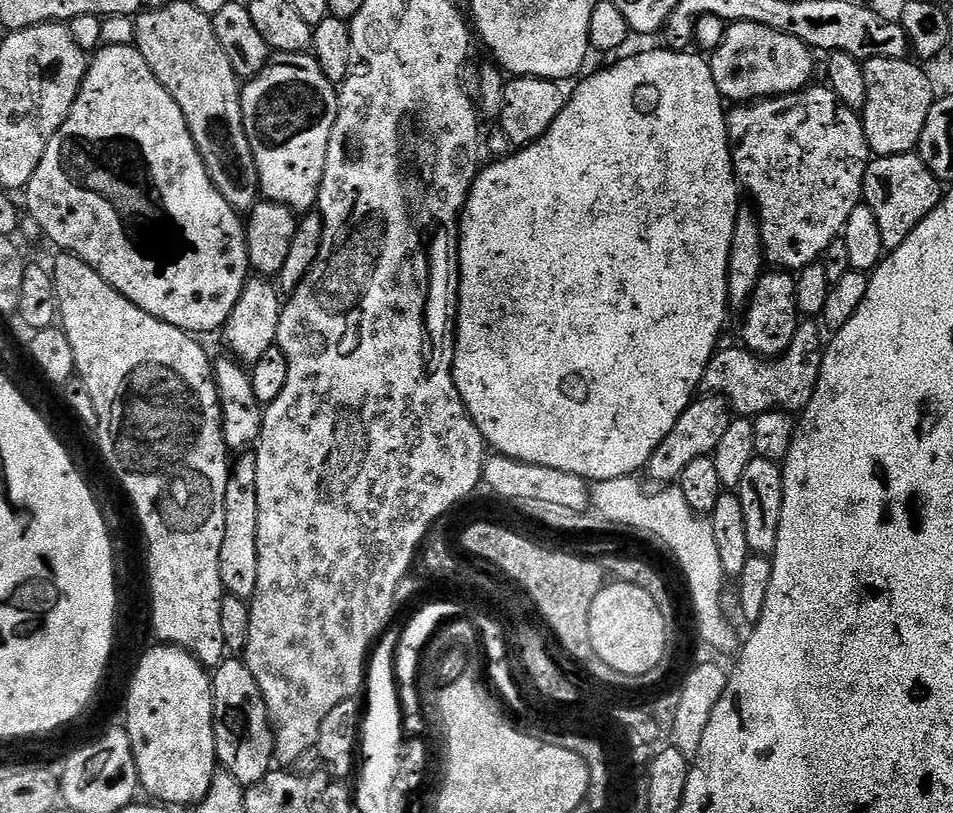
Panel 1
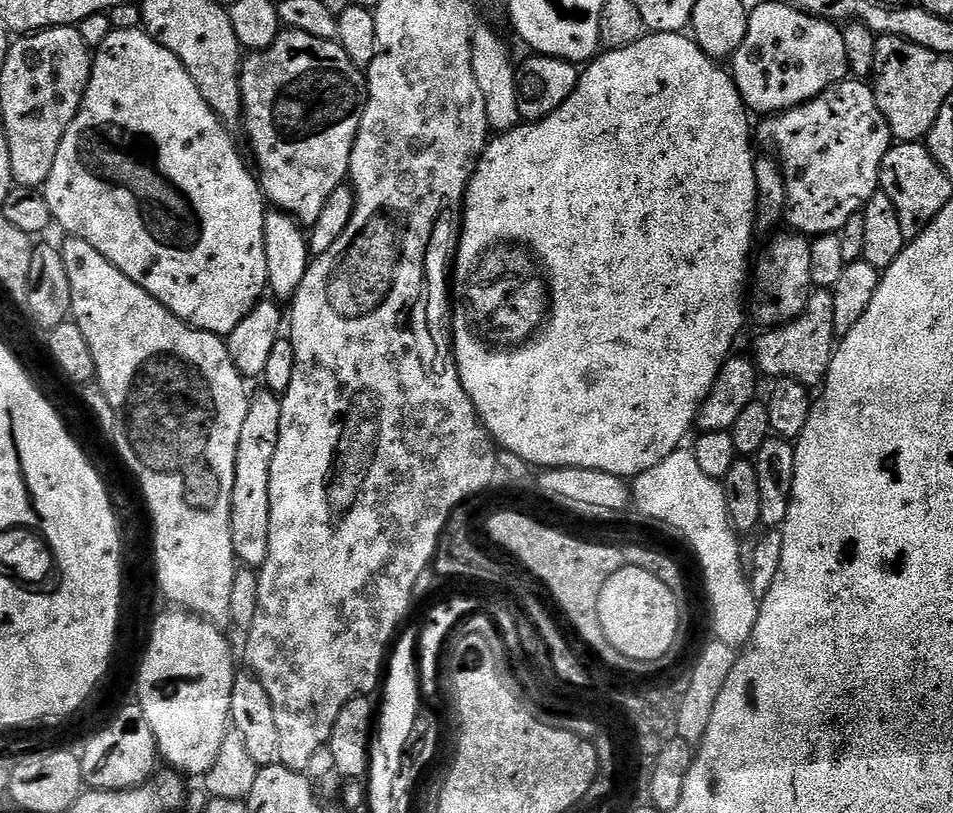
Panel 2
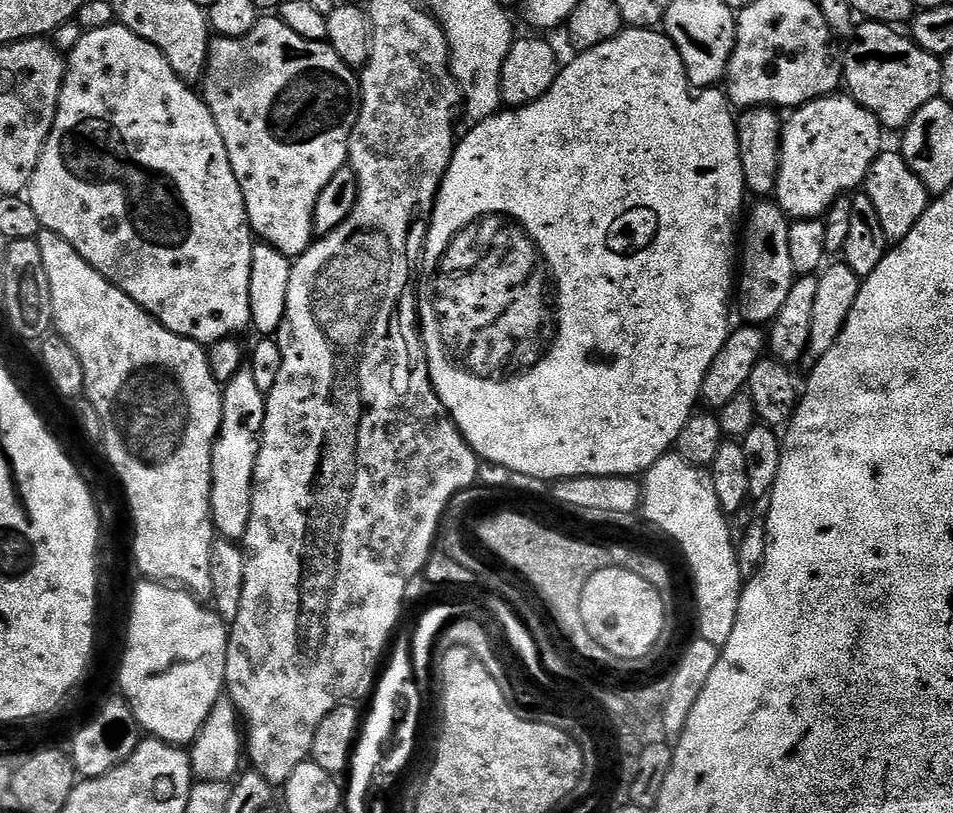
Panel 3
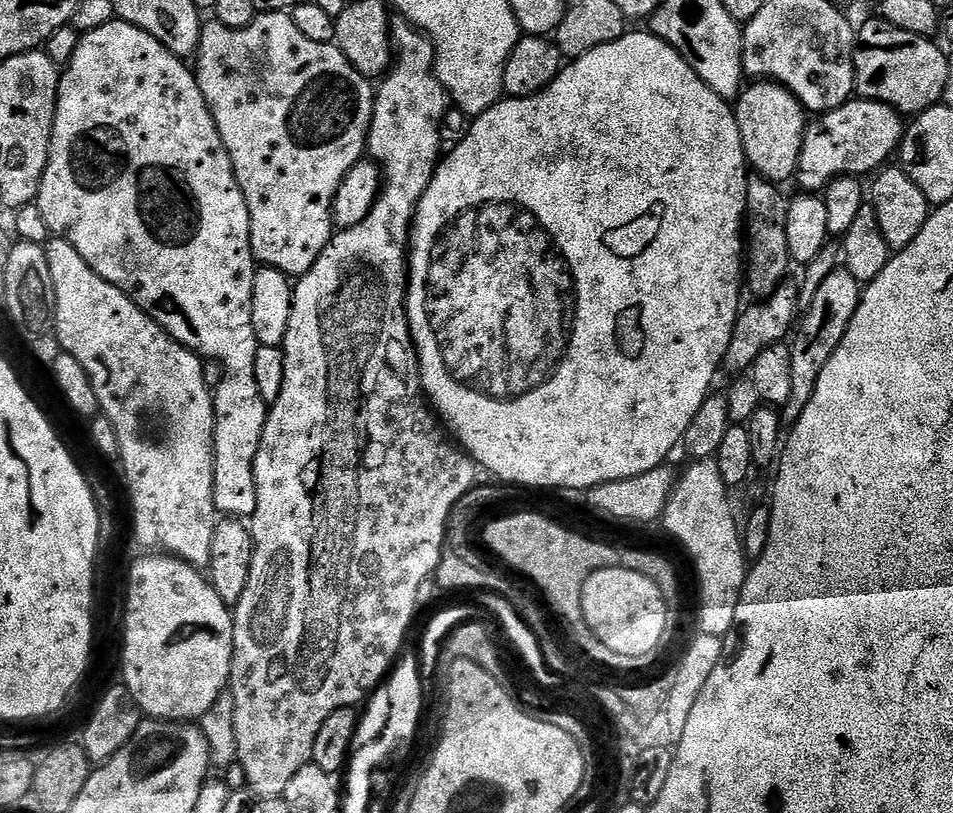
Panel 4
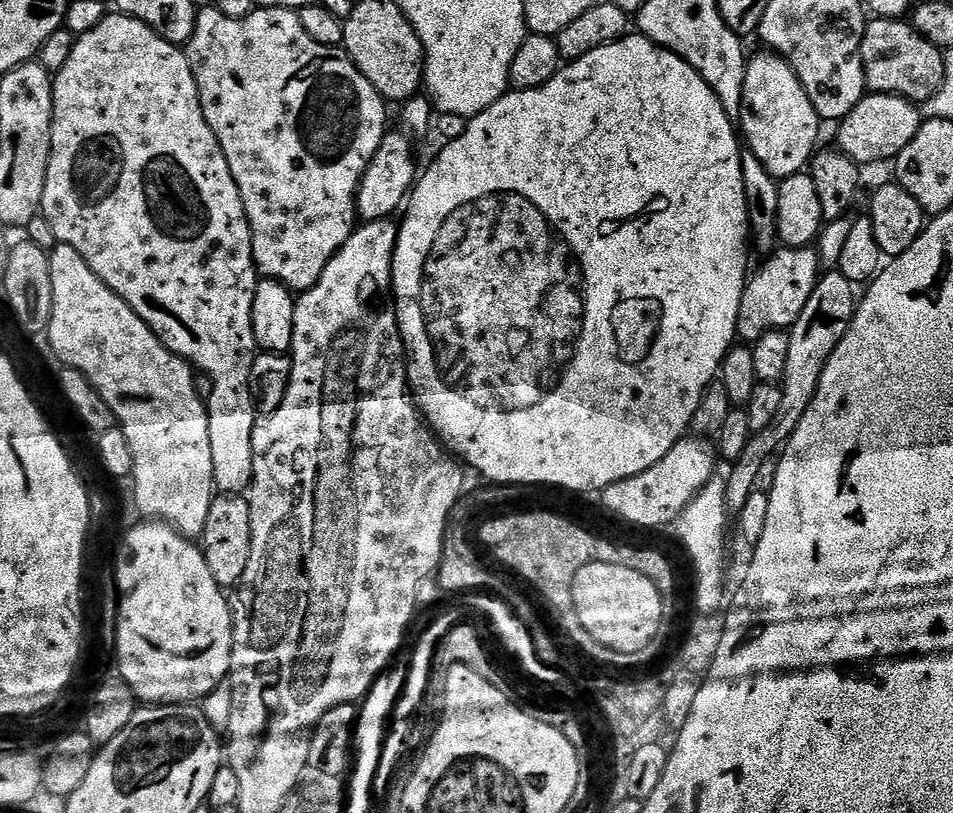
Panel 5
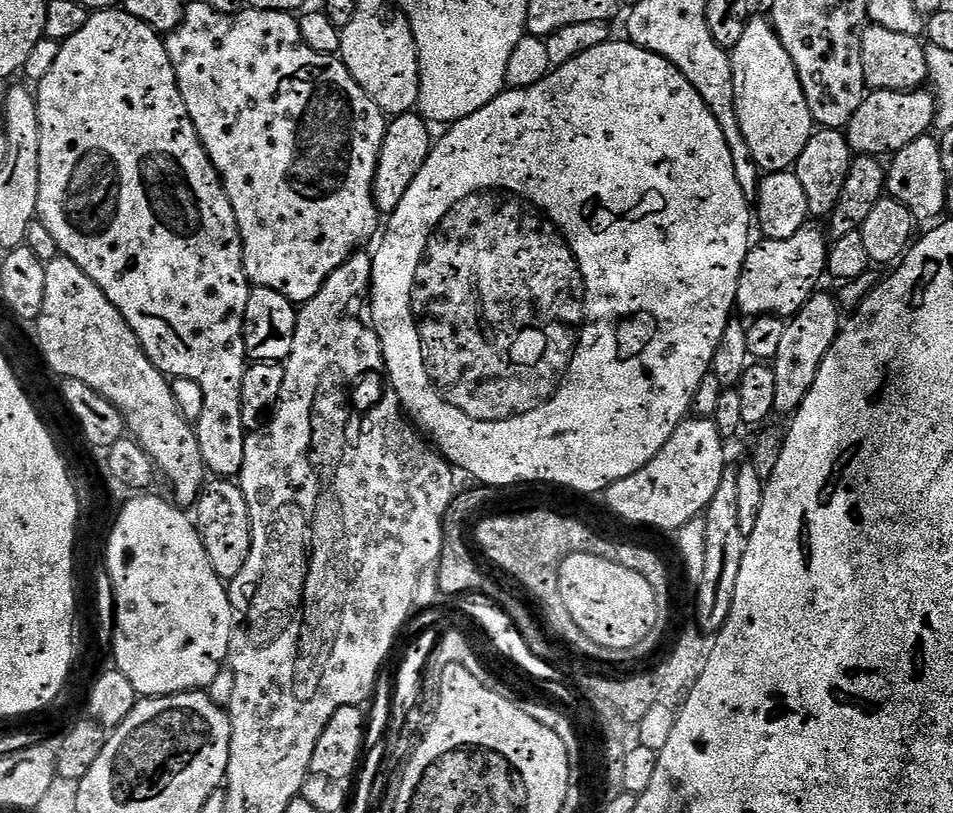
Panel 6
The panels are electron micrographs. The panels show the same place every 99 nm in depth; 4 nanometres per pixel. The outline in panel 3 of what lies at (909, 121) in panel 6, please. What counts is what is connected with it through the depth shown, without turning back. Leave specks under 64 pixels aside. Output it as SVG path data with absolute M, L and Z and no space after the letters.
M833 94L802 104L783 121L780 141L780 173L776 176L775 199L789 217L814 220L851 188L868 179L872 163L885 147L878 117L851 95Z

